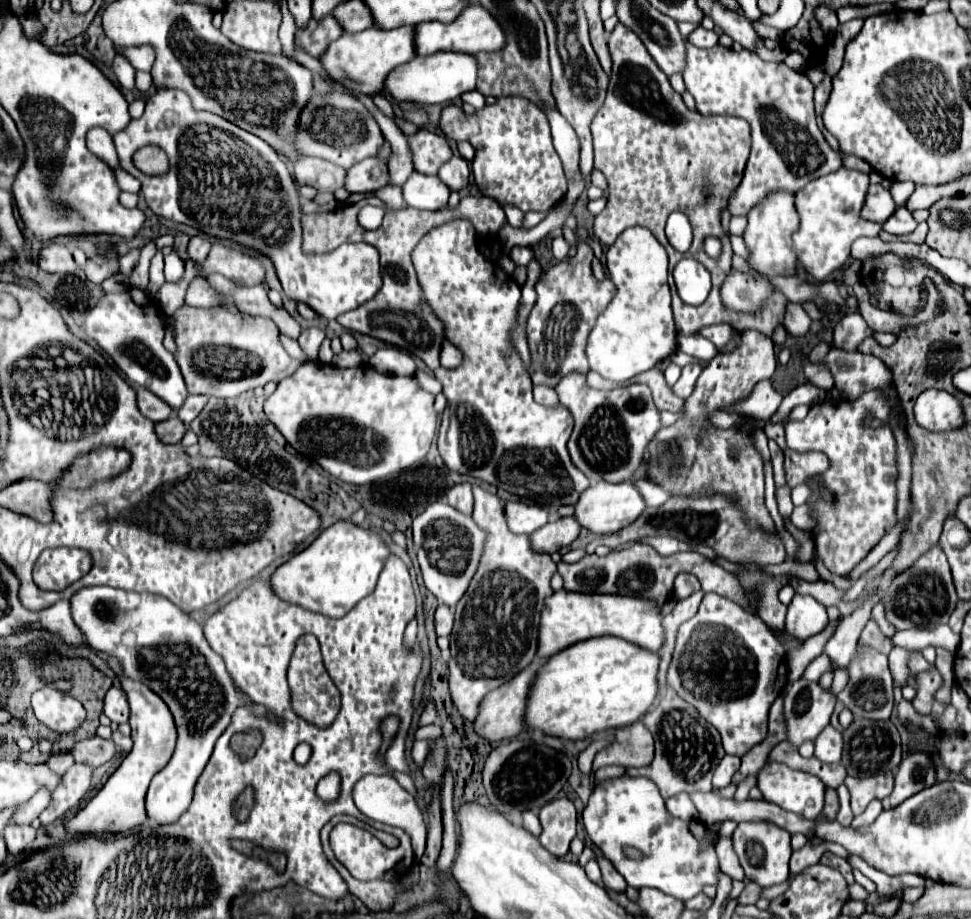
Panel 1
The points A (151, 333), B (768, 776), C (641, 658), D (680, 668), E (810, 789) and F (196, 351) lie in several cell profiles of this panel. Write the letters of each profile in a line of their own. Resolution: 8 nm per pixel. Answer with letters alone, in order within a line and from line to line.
A
B E
C
D
F

